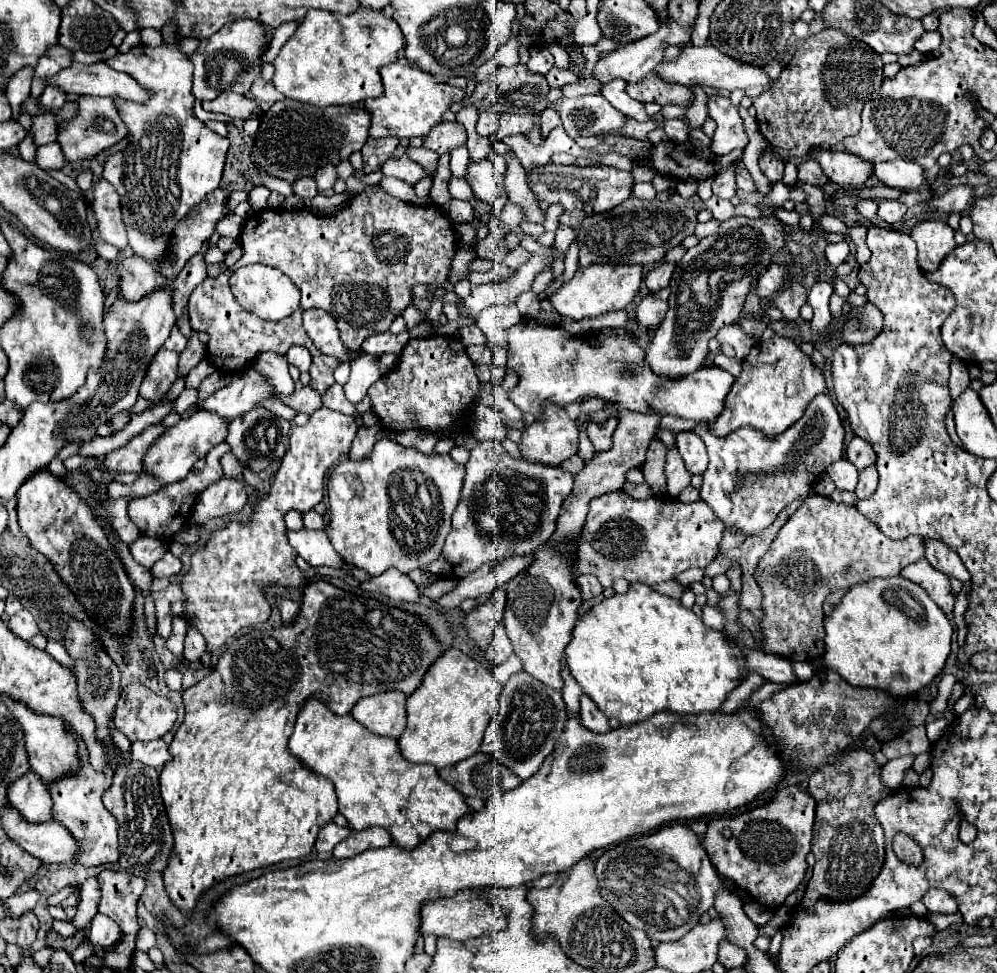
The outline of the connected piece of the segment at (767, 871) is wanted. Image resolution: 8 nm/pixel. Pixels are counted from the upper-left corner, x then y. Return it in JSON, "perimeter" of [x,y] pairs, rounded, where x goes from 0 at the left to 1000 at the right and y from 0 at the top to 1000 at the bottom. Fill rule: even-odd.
{"perimeter":[[[794,807],[776,815],[776,819],[752,834],[712,842],[706,858],[706,873],[722,899],[732,901],[746,918],[760,928],[780,934],[786,924],[802,910],[808,897],[808,879],[812,877],[818,823]]]}

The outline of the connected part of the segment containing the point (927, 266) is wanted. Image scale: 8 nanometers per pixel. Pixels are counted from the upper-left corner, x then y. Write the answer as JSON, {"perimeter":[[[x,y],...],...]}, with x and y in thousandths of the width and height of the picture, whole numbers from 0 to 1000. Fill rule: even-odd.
{"perimeter":[[[925,227],[917,231],[913,244],[921,252],[921,272],[929,281],[941,276],[945,266],[959,254],[957,235],[947,227]]]}

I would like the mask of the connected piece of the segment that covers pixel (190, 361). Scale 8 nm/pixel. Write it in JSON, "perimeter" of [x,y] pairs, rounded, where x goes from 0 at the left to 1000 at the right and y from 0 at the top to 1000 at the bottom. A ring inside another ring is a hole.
{"perimeter":[[[195,340],[195,344],[189,348],[187,359],[181,363],[181,387],[203,371],[203,363],[205,363],[205,353],[199,348],[199,342]]]}

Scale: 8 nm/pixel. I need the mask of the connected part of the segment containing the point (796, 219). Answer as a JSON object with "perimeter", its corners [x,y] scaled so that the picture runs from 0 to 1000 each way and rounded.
{"perimeter":[[[780,214],[777,222],[793,233],[799,232],[802,228],[802,221],[798,217],[790,217],[786,214]]]}

